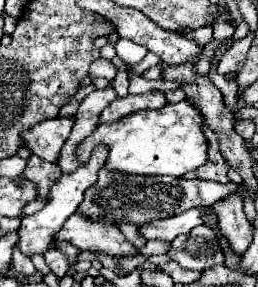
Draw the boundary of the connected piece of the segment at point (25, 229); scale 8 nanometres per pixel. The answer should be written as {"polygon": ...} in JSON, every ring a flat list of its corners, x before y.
{"polygon":[[96,146,96,148,92,150,90,160,88,160,86,164,78,166,74,172,62,172,60,180,50,188,48,198,46,198,46,206,44,206,40,212,36,212,36,214,32,214,32,216,22,216,22,224,20,224,20,228,18,228,18,244,16,244,16,246,18,246,18,250,20,250,24,256,32,258,34,254,44,254,44,252,50,248,50,242,54,240,56,232,62,230,64,222,66,222,66,220,76,212,76,208,80,206,82,196,84,196,84,190,90,188,92,184,96,184,98,170,104,166,106,156,108,156,108,148]]}

